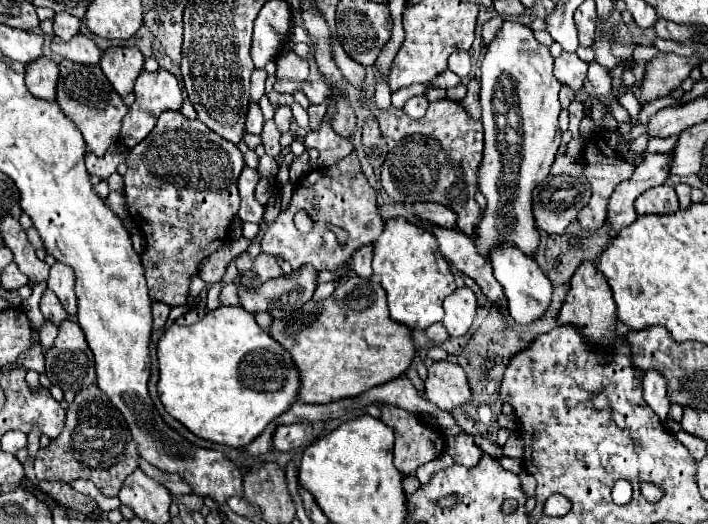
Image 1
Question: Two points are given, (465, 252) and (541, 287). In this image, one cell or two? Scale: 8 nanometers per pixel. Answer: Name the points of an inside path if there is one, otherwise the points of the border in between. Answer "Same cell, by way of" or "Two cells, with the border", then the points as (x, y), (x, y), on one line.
Two cells, with the border (488, 257), (493, 269), (493, 276), (503, 287), (507, 301), (506, 310)

